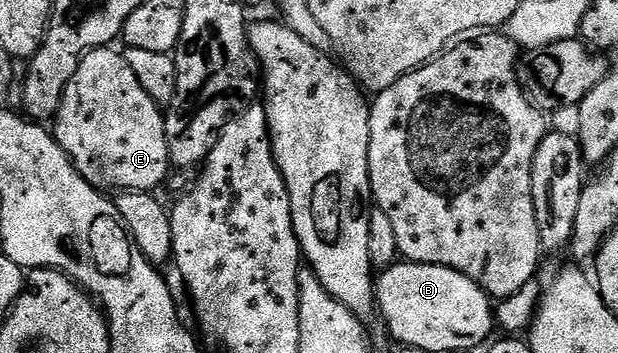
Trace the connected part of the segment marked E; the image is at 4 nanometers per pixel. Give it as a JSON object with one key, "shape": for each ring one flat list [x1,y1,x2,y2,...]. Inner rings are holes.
{"shape":[[115,47,94,48,90,52,85,52,80,58,80,65,74,70,74,78,70,78,70,82,66,86,64,96,60,99,60,108,56,111,54,117,54,135,58,143,62,146,62,150,66,150,66,154,72,160,72,164,83,176,86,182,90,182,95,188,101,190,109,190,108,188,116,188,115,190,127,190,130,192,152,192,163,182,168,176,168,168,170,169,170,161,168,158,168,143,166,142,166,126,164,125,165,113,162,111,161,105,154,102,154,98,150,98,150,94,146,94,146,90,142,90,142,86,138,82,138,78,134,78,134,70,130,70,130,66,124,61,123,55]]}

